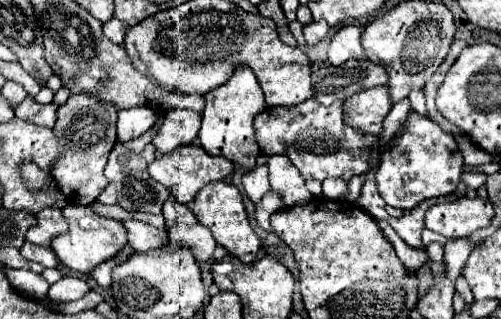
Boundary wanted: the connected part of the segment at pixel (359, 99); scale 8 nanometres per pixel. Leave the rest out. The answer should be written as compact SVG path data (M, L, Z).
M388 86L370 88L356 92L344 102L344 118L352 128L362 130L364 134L378 136L382 132L382 120L390 112L390 96Z

